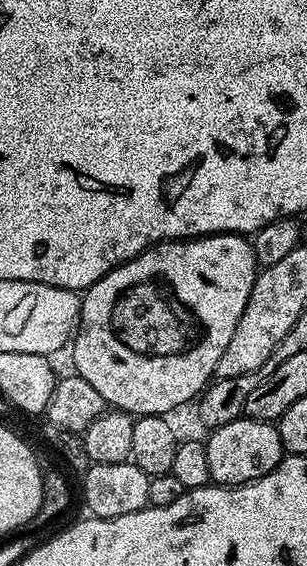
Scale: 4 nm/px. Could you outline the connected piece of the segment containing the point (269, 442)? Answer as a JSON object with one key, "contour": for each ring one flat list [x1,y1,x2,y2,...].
{"contour":[[243,417,223,427,215,427,205,440,208,453,208,473,219,487,243,487,272,473,284,458,282,442,273,422]]}

